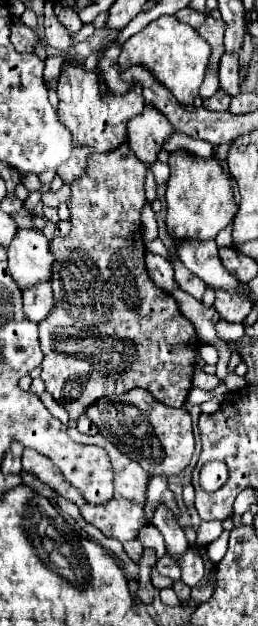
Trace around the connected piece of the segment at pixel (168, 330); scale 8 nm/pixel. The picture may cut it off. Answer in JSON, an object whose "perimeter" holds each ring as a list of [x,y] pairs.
{"perimeter":[[[127,143],[115,151],[91,155],[85,175],[71,183],[71,233],[51,241],[53,253],[53,309],[39,323],[39,341],[43,351],[41,379],[45,391],[77,421],[85,409],[99,399],[117,399],[131,389],[147,389],[157,403],[183,407],[191,389],[195,371],[197,333],[187,321],[175,299],[159,291],[145,269],[145,243],[141,239],[141,207],[145,205],[143,161],[135,157]]]}

